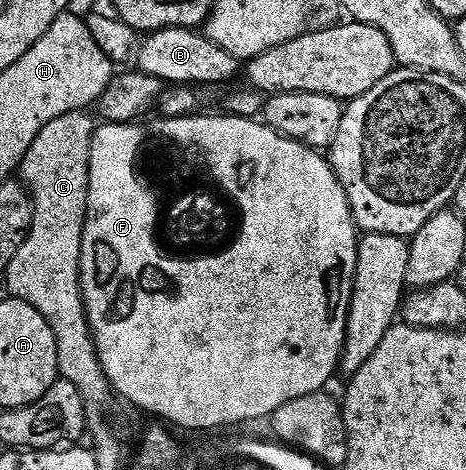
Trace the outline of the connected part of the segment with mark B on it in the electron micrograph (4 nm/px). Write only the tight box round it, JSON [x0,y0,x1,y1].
[135,27,239,87]

